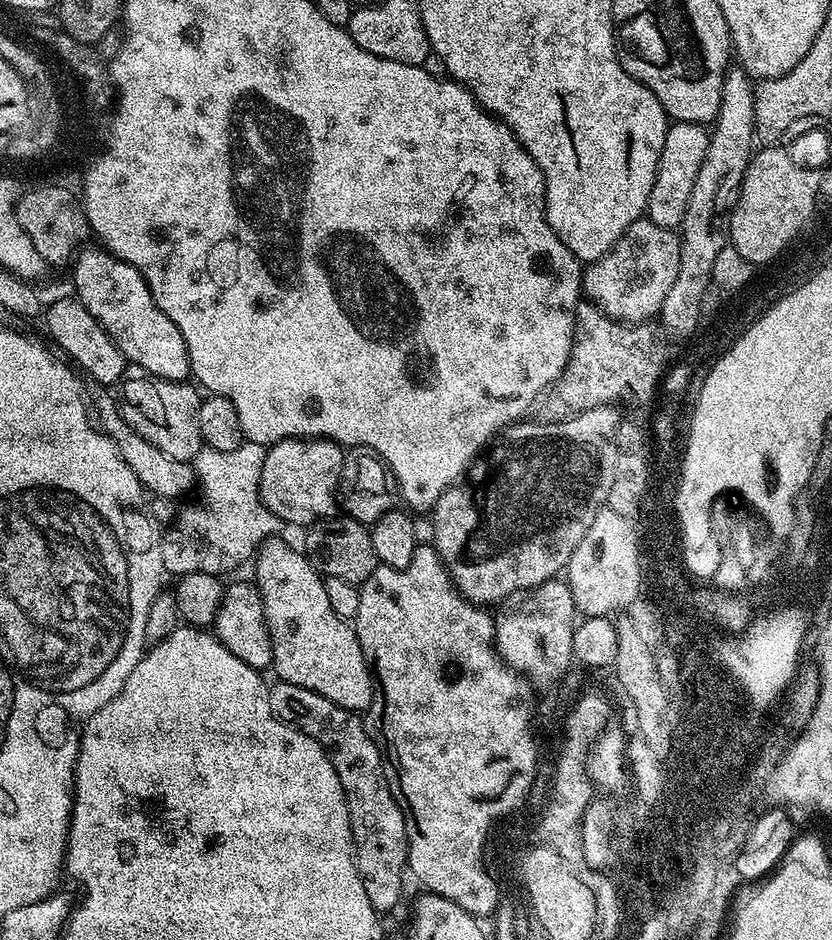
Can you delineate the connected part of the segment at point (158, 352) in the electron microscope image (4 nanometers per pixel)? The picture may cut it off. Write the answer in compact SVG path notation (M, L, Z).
M81 247L71 265L71 287L75 299L80 301L90 314L110 334L110 338L122 350L125 361L129 365L141 364L147 375L161 380L180 382L189 375L188 347L180 339L178 326L158 310L142 274L125 260L120 260L103 247Z

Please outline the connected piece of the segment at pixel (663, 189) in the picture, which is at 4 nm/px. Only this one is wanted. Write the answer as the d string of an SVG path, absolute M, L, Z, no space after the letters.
M685 120L669 123L666 142L662 142L662 154L658 158L654 186L650 190L647 219L663 228L679 229L686 218L686 206L690 206L690 194L694 191L694 178L698 178L698 170L702 170L709 139L710 132L705 125Z

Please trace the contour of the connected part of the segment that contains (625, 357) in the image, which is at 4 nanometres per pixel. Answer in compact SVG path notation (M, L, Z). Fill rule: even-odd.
M599 310L591 311L579 313L576 335L572 338L572 357L543 401L549 421L568 420L586 410L612 406L627 396L647 405L657 395L656 373L662 374L662 367L659 344L653 340L656 328L644 322L621 322Z

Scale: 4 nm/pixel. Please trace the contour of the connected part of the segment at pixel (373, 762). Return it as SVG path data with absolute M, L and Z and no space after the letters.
M280 680L269 687L268 697L275 715L285 722L294 722L294 727L314 738L330 758L348 803L356 869L362 878L362 886L366 886L366 898L370 898L370 906L374 906L378 914L385 914L399 902L404 892L408 842L404 815L388 785L389 773L384 766L381 745L372 741L375 740L373 733L366 730L357 713L322 698L322 694L314 690L306 690L306 686L294 686Z

